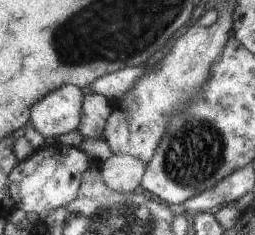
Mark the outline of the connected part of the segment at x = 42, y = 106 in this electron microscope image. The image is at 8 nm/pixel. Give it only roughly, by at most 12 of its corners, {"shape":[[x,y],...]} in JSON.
{"shape":[[61,86],[31,106],[29,124],[56,139],[81,123],[79,86]]}

